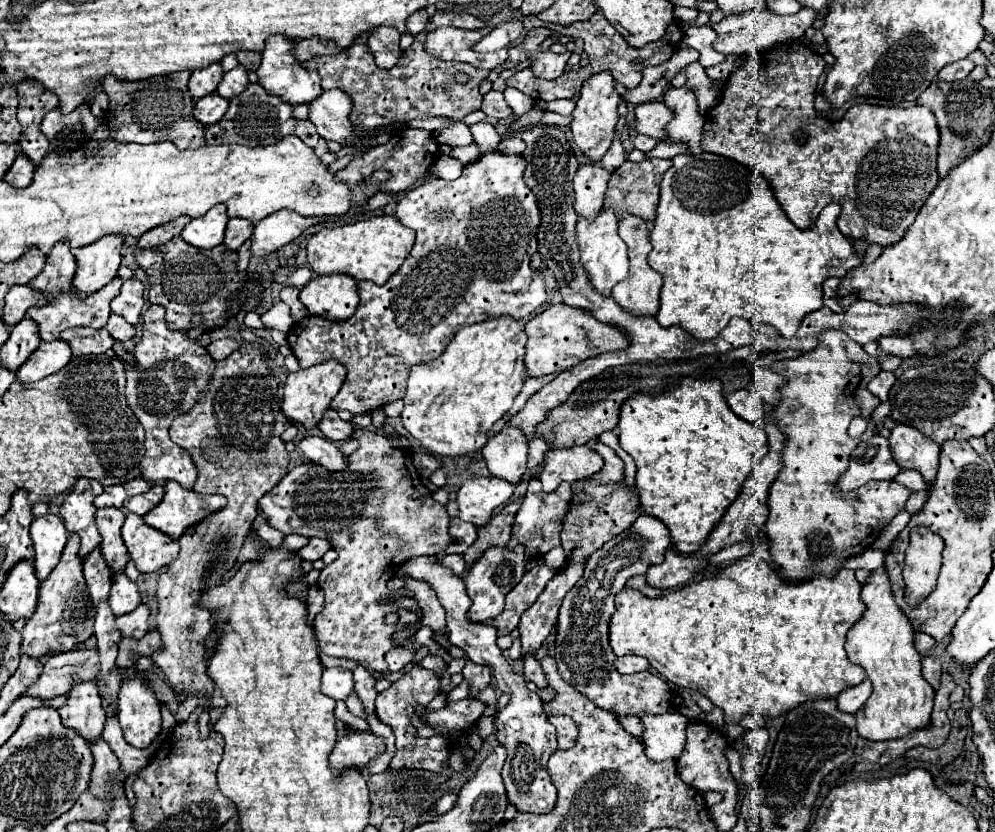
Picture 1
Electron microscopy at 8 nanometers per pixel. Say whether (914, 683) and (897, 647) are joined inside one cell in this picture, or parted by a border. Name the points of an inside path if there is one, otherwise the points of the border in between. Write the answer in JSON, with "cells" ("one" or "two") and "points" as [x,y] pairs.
{"cells":"one","points":[[914,667]]}

